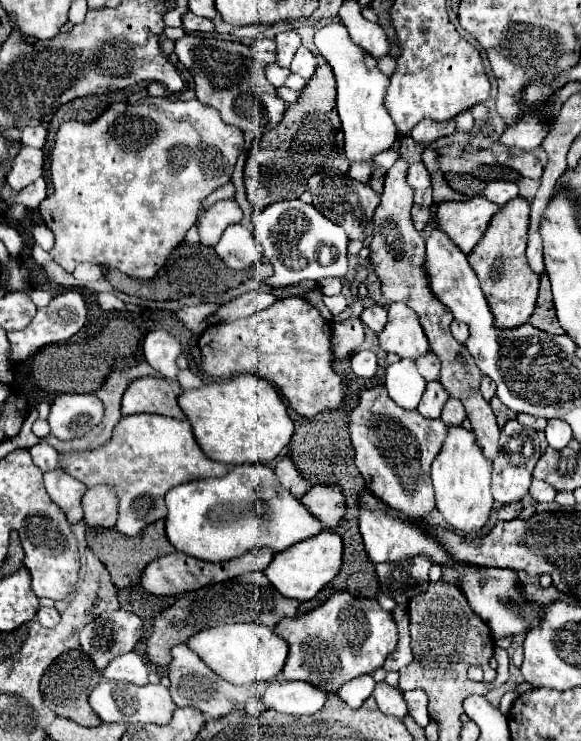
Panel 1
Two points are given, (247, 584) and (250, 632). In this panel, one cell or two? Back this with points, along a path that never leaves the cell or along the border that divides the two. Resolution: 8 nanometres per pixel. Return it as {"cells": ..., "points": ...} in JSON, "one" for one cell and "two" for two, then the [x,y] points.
{"cells":"two","points":[[187,644],[190,637],[197,635],[200,631],[223,624],[254,622],[273,628]]}

